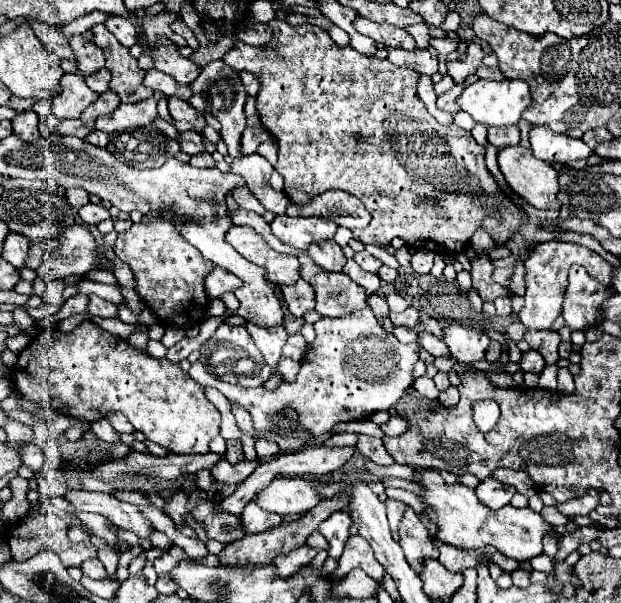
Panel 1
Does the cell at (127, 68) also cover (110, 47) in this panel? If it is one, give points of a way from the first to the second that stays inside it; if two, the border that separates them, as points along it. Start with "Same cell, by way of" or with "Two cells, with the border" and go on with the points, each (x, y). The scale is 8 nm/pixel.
Same cell, by way of (118, 60)

